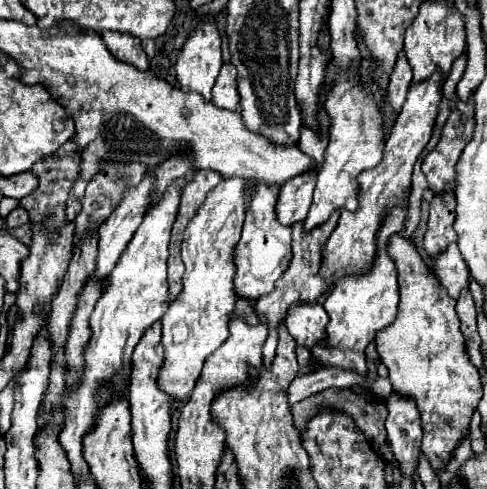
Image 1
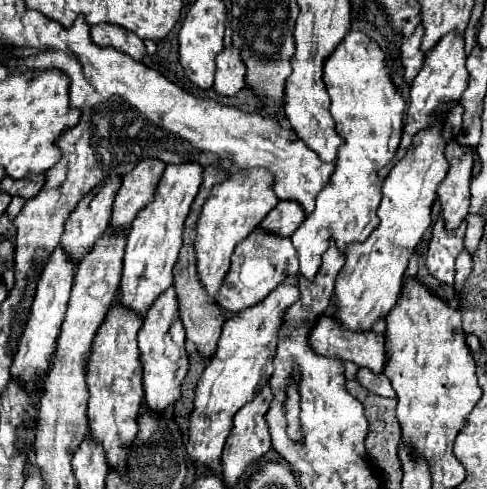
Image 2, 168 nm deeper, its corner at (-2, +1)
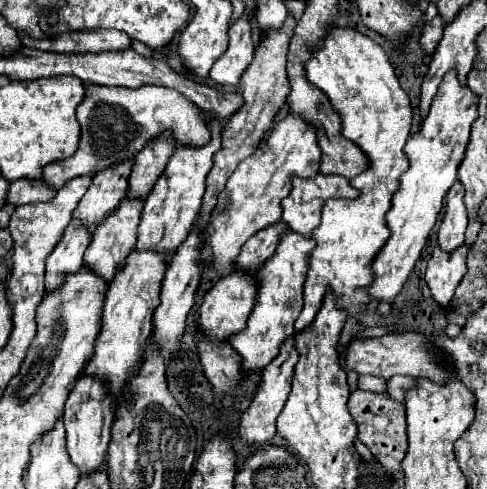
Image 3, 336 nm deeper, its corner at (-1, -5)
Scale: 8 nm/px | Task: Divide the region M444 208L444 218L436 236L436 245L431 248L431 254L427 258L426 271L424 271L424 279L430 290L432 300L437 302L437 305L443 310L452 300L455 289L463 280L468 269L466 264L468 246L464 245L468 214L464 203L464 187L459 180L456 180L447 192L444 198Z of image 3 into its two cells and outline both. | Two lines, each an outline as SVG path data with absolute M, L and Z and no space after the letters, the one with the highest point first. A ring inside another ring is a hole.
M459 180L444 198L444 218L437 233L436 246L446 253L464 246L468 227L468 214L464 203L464 187Z
M464 245L446 253L441 247L433 246L427 258L424 279L430 290L432 300L437 302L441 309L446 309L455 289L467 272L466 259L468 246Z

